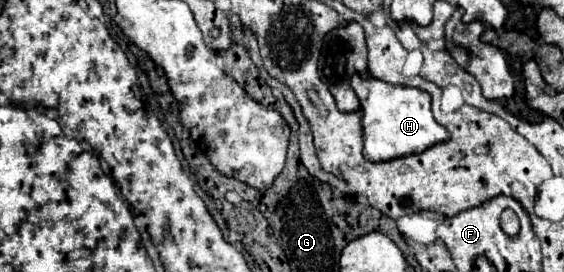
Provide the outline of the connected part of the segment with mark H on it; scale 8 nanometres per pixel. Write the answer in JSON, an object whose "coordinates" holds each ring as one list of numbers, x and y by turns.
{"coordinates":[[351,78,351,88,355,90,361,102,363,114,363,134,365,134,365,148,363,156,371,162,391,160,397,156,423,152,437,142,449,140,449,132,441,126,431,112,431,96,419,88,409,86,395,86,377,78]]}

